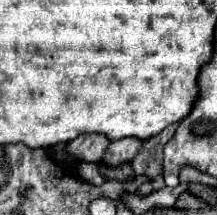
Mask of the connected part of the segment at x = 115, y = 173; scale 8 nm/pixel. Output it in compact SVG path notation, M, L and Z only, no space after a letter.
M124 164L124 166L120 166L120 168L100 166L100 170L102 170L102 174L104 174L106 180L128 180L128 178L134 176L134 174L132 174L132 168L130 168L128 164Z

